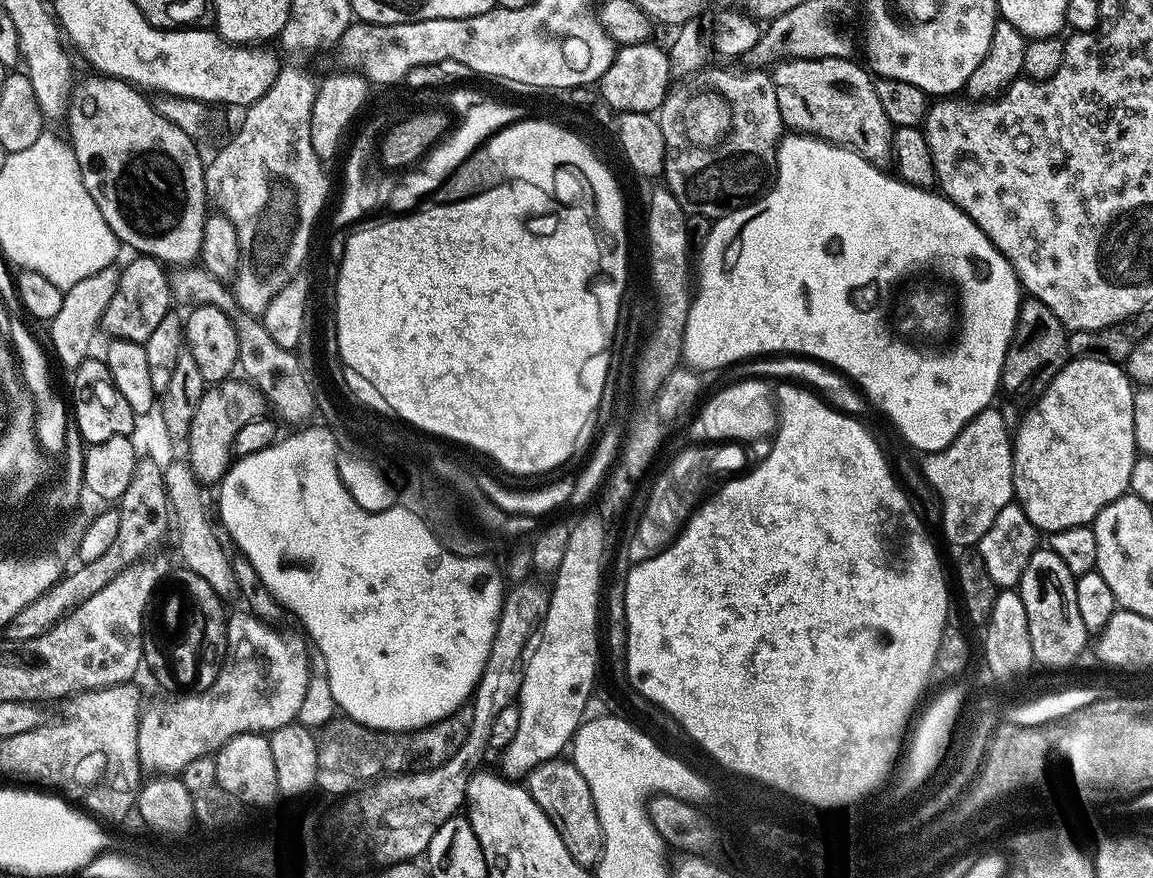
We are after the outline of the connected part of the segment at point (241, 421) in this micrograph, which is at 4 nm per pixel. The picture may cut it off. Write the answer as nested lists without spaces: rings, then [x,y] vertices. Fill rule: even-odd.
[[[229,378],[224,382],[205,389],[191,428],[186,437],[188,453],[186,458],[197,477],[208,485],[219,483],[227,472],[232,460],[232,444],[235,434],[242,430],[246,423],[257,419],[264,408],[263,397],[260,391],[246,380]]]

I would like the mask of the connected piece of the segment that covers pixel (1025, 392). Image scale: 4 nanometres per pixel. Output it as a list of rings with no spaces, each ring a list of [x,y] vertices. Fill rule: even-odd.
[[[1031,298],[1025,299],[1020,308],[1012,345],[1008,348],[1006,362],[1002,366],[1000,387],[1003,395],[1020,406],[1031,405],[1047,390],[1069,359],[1068,332],[1064,324],[1058,322],[1050,306]]]

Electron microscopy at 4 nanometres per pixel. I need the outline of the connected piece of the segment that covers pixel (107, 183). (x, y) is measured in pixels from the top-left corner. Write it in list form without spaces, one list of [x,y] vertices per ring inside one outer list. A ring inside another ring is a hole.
[[[92,74],[89,80],[84,80],[81,84],[79,81],[74,88],[68,115],[69,122],[72,122],[70,145],[80,167],[80,177],[84,183],[84,189],[88,191],[90,198],[94,198],[98,210],[102,210],[102,218],[106,218],[106,226],[110,226],[110,230],[116,235],[117,241],[121,245],[129,244],[133,248],[131,250],[133,253],[142,256],[153,256],[154,259],[159,260],[165,266],[171,266],[171,264],[176,264],[174,266],[188,266],[200,255],[204,223],[210,214],[210,197],[206,186],[206,178],[204,177],[206,160],[200,157],[200,152],[196,149],[199,148],[197,141],[190,139],[186,134],[182,134],[182,130],[178,130],[178,126],[174,126],[174,122],[170,122],[157,114],[155,103],[151,99],[148,101],[147,98],[149,99],[141,89],[129,84],[126,80],[115,80],[113,76]]]

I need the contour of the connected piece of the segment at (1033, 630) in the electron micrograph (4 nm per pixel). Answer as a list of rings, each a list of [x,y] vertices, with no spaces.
[[[1047,546],[1037,547],[1030,562],[1026,562],[1026,570],[1022,570],[1022,578],[1018,585],[1018,591],[1022,598],[1022,606],[1026,606],[1026,622],[1030,626],[1030,650],[1033,661],[1044,668],[1068,668],[1084,652],[1084,647],[1089,647],[1090,633],[1086,622],[1082,622],[1082,614],[1078,610],[1078,590],[1076,589],[1076,577],[1066,570],[1062,558],[1054,554]]]

